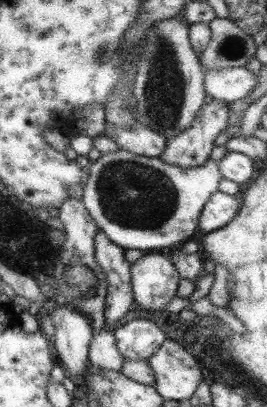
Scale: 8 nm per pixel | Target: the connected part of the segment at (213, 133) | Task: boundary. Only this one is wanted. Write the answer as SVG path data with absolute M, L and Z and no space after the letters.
M221 100L204 103L195 112L189 127L166 140L165 149L158 158L179 167L203 165L214 148L213 140L226 129L227 111L227 103Z

